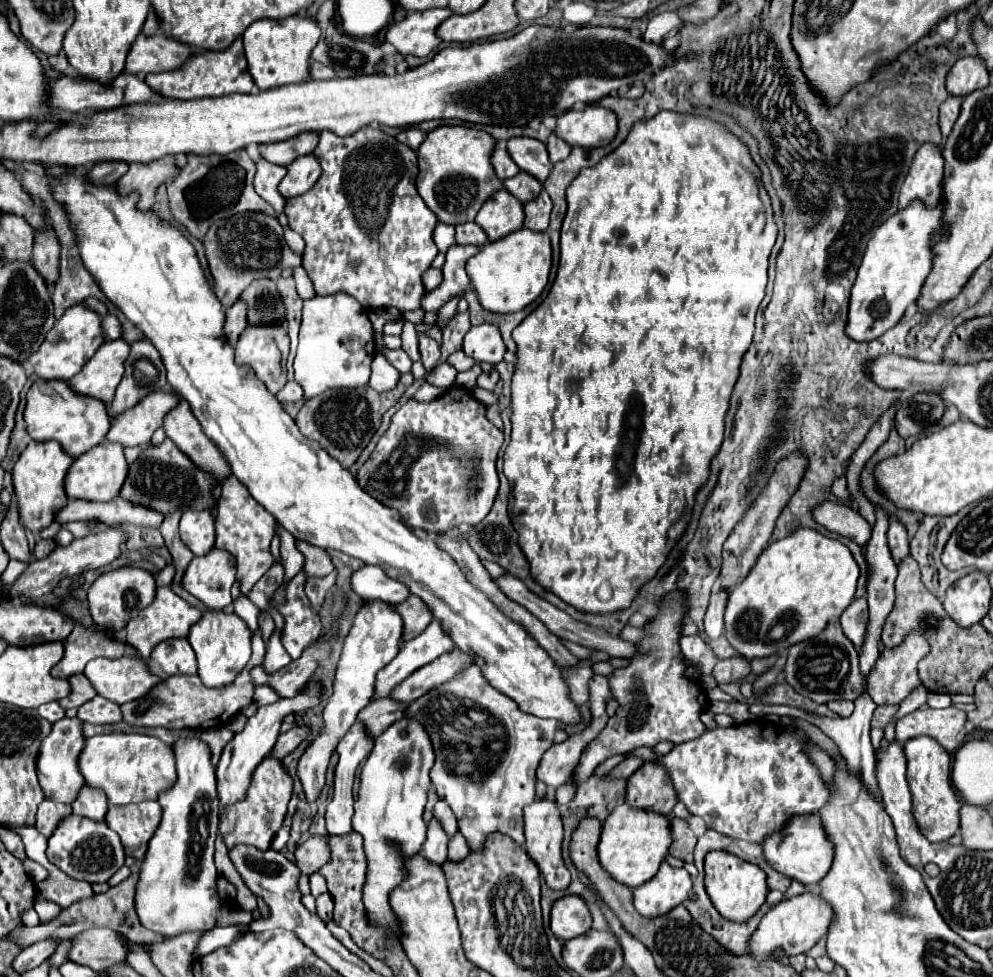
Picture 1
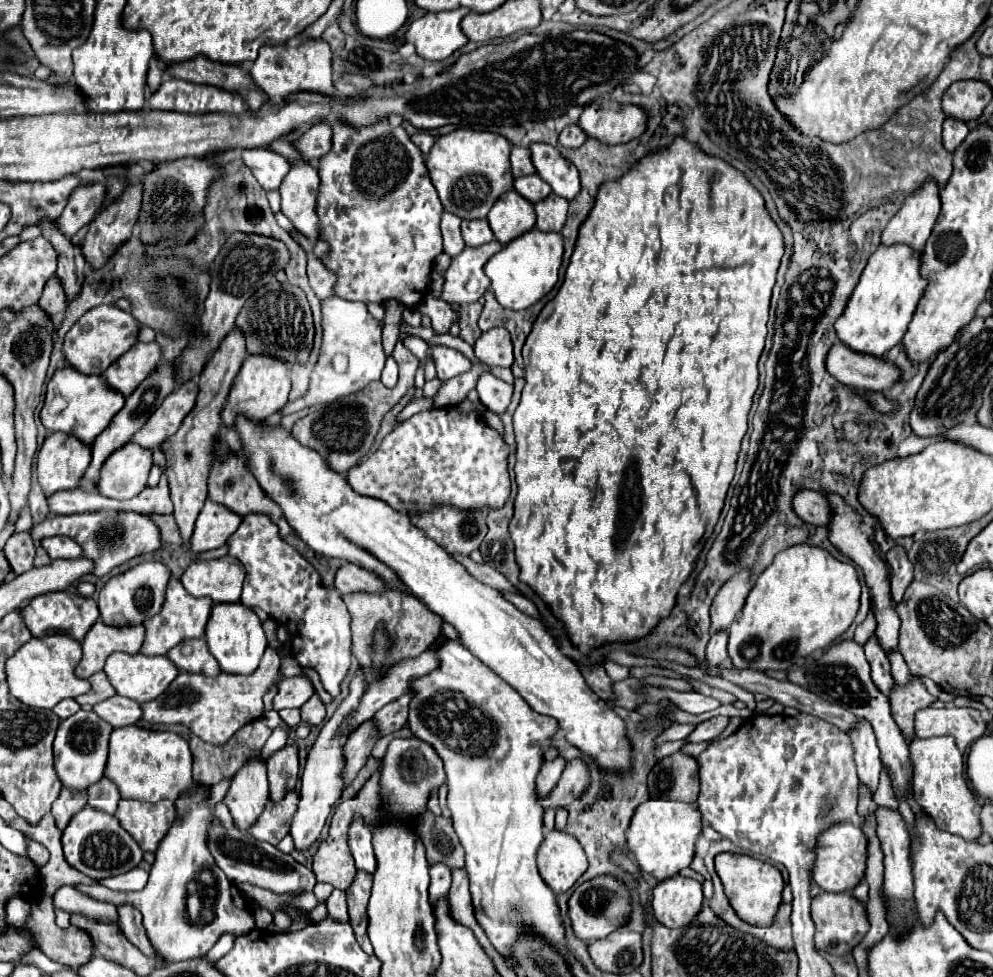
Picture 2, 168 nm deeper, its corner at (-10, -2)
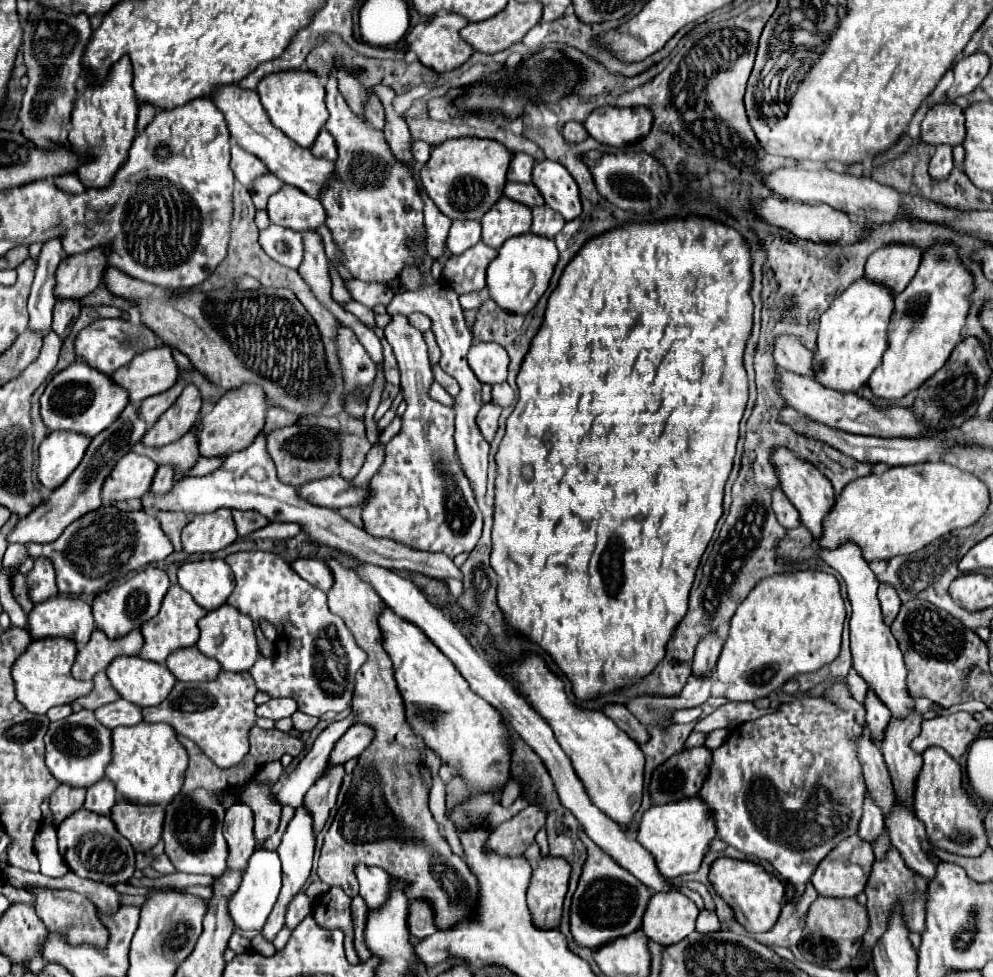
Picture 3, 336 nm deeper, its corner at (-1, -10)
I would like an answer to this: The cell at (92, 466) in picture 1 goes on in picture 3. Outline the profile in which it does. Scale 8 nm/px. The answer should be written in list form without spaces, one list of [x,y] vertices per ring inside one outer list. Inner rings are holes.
[[[128,452],[106,478],[102,488],[104,500],[124,502],[130,498],[142,498],[152,484],[158,464],[146,456]]]

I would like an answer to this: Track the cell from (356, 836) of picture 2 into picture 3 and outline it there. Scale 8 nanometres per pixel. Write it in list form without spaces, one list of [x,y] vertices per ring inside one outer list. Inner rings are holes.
[[[362,864],[362,868],[358,868],[356,876],[360,882],[360,896],[366,900],[370,910],[376,910],[382,904],[386,904],[388,892],[390,892],[390,880],[392,880],[386,870],[370,868],[370,866]]]

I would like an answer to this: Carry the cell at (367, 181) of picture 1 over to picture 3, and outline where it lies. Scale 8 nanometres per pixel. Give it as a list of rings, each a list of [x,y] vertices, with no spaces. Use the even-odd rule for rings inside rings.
[[[330,74],[326,82],[326,108],[330,112],[326,130],[330,130],[338,144],[338,176],[352,176],[350,186],[346,186],[346,182],[342,184],[338,178],[338,184],[322,196],[320,202],[326,210],[326,226],[330,228],[338,248],[344,252],[344,266],[354,278],[386,284],[388,280],[398,278],[406,264],[414,264],[414,256],[424,252],[424,248],[410,250],[406,244],[408,238],[422,236],[426,232],[422,222],[422,198],[414,184],[412,170],[392,156],[384,140],[384,132],[374,130],[350,112],[338,90],[334,74]]]

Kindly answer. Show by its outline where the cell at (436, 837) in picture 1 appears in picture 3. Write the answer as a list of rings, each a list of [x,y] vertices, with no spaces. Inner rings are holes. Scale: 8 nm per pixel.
[[[414,900],[408,906],[408,930],[420,940],[436,932],[434,920],[430,920],[430,908],[426,908],[426,904],[418,904],[418,900]]]

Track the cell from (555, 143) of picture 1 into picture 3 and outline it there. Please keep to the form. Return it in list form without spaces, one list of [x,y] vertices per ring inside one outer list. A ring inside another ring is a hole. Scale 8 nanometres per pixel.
[[[572,120],[572,122],[566,122],[566,124],[564,124],[564,128],[562,128],[562,136],[564,136],[566,142],[576,144],[576,142],[586,140],[586,138],[588,138],[588,132],[586,132],[586,128],[584,128],[582,122]]]

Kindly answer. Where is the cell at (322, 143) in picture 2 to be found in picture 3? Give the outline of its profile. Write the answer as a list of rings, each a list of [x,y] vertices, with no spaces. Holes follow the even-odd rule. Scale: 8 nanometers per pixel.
[[[326,128],[320,132],[318,140],[314,142],[312,152],[314,152],[314,156],[318,156],[318,158],[326,158],[326,160],[336,160],[336,158],[338,158],[336,142],[334,142],[332,134],[330,134]]]

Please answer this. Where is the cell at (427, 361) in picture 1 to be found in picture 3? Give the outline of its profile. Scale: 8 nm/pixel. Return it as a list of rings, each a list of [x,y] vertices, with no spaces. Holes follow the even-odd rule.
[[[436,364],[436,366],[432,366],[432,370],[434,370],[434,378],[436,378],[436,382],[450,394],[450,396],[456,396],[458,392],[460,392],[460,386],[458,386],[458,382],[452,378],[452,376],[448,376],[446,372],[442,372],[442,368]]]

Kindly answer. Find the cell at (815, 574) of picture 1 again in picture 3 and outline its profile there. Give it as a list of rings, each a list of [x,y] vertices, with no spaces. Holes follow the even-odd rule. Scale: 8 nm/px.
[[[800,570],[782,576],[770,576],[756,584],[748,598],[738,606],[730,620],[730,632],[716,664],[716,678],[724,682],[726,698],[734,702],[754,702],[784,686],[790,678],[804,672],[816,672],[830,664],[840,652],[846,608],[840,596],[840,584],[832,574]]]

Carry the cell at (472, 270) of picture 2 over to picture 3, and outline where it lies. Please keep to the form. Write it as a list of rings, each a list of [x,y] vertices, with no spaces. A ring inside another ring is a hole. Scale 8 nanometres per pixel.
[[[480,242],[464,254],[452,256],[442,270],[442,278],[456,294],[482,290],[486,286],[486,268],[496,256],[494,248]]]

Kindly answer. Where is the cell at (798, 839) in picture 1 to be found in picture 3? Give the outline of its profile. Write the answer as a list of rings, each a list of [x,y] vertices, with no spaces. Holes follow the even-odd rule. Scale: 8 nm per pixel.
[[[850,836],[842,840],[842,844],[838,844],[838,848],[834,848],[834,852],[826,856],[826,860],[822,860],[822,864],[818,864],[812,876],[812,884],[820,896],[856,898],[860,892],[864,892],[864,886],[872,870],[872,862],[874,862],[874,852],[870,850],[870,844],[864,842],[860,836]],[[864,868],[866,868],[866,878],[864,878]]]

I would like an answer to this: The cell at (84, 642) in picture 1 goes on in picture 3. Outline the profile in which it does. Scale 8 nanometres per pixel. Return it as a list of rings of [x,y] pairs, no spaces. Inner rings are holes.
[[[94,630],[88,644],[78,650],[76,662],[72,666],[74,678],[92,680],[96,672],[106,670],[108,664],[118,656],[134,656],[140,652],[144,638],[138,632],[130,632],[130,636],[122,636],[118,640],[108,638],[102,630]]]

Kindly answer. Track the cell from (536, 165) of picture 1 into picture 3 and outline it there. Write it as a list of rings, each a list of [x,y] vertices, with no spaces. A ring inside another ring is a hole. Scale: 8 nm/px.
[[[552,160],[536,162],[532,182],[544,196],[546,204],[560,212],[568,222],[582,214],[578,184],[562,164]]]

